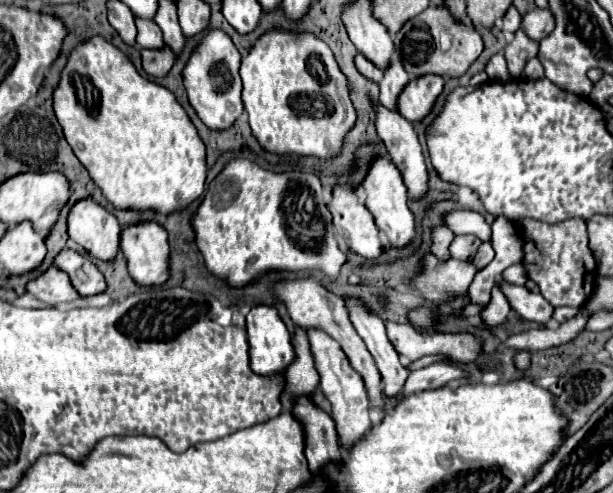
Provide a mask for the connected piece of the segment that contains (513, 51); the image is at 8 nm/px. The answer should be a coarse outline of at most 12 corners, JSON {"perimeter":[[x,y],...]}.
{"perimeter":[[522,30],[504,48],[508,70],[520,78],[526,62],[538,54],[538,42]]}

